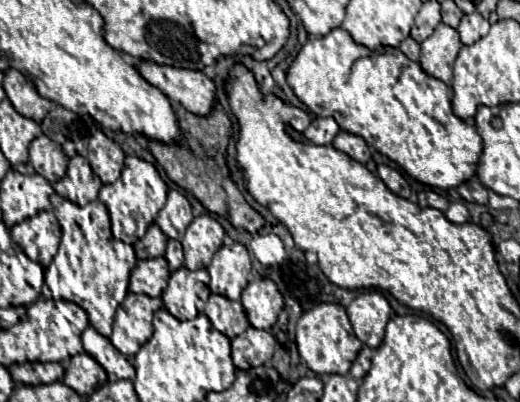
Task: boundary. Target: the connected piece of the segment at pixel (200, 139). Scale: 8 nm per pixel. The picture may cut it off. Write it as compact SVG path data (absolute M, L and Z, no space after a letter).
M182 106L176 108L180 128L184 132L184 144L182 146L166 146L160 142L150 142L150 150L156 158L156 162L166 170L168 178L176 182L186 192L192 192L198 202L208 210L222 218L226 218L232 226L244 228L250 234L256 234L260 228L266 226L266 220L256 214L256 210L244 200L242 192L234 184L230 170L226 166L226 148L230 142L230 130L232 122L222 110L214 110L212 116L194 116L192 112L184 110Z

